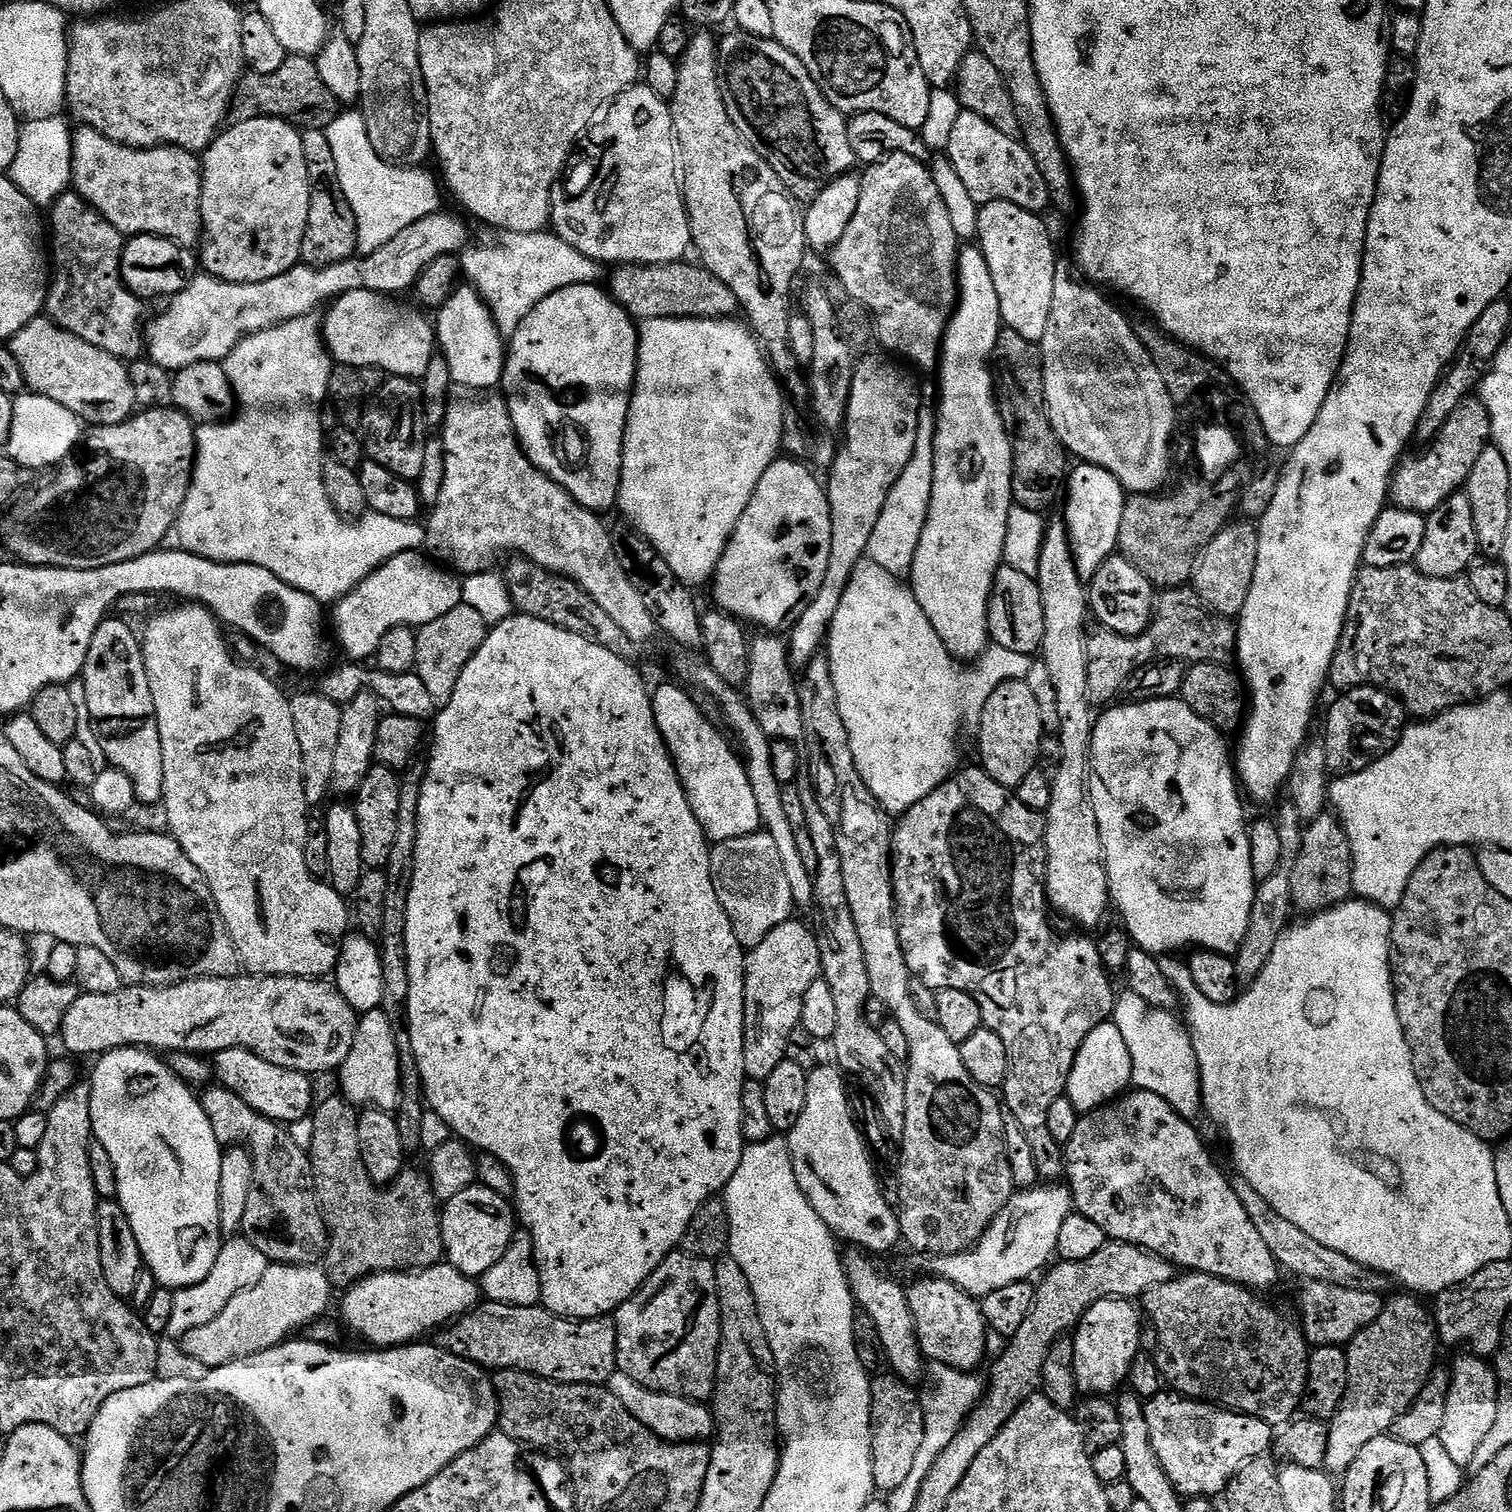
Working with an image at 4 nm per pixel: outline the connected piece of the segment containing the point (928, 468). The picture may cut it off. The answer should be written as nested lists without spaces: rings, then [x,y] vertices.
[[[930,406],[921,407],[914,453],[907,462],[905,470],[902,470],[901,477],[891,487],[881,517],[878,518],[874,533],[871,534],[870,542],[867,544],[867,559],[901,578],[911,573],[914,554],[917,553],[918,543],[921,541],[922,530],[925,529],[929,514],[930,494],[933,493],[935,433],[935,409]]]

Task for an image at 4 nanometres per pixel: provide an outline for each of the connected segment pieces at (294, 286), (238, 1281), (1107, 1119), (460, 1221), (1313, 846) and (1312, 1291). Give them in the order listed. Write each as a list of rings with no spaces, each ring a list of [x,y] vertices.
[[[440,210],[433,216],[422,218],[413,225],[402,230],[396,238],[390,239],[372,256],[355,255],[350,260],[343,260],[334,266],[325,268],[309,268],[301,262],[296,267],[286,270],[286,274],[278,274],[278,278],[266,278],[266,282],[250,282],[249,284],[228,284],[207,274],[197,274],[187,286],[167,301],[168,309],[157,320],[149,319],[146,324],[146,356],[158,362],[168,372],[175,373],[186,366],[194,366],[194,362],[223,362],[238,346],[245,336],[261,332],[267,328],[278,326],[282,322],[290,322],[294,318],[311,316],[317,311],[319,304],[327,305],[337,296],[350,290],[366,290],[385,294],[398,294],[415,285],[416,280],[439,256],[456,256],[465,251],[469,243],[468,228],[456,216],[447,216]]]
[[[243,1236],[229,1237],[220,1247],[218,1259],[214,1262],[214,1267],[210,1274],[206,1276],[200,1283],[196,1283],[192,1287],[177,1289],[174,1293],[173,1313],[170,1323],[167,1327],[167,1335],[175,1340],[183,1339],[183,1336],[190,1330],[198,1329],[200,1326],[206,1326],[212,1322],[226,1308],[230,1299],[237,1296],[238,1293],[244,1292],[247,1288],[253,1288],[265,1277],[266,1270],[269,1266],[269,1260],[253,1243],[245,1239]]]
[[[1139,1090],[1121,1094],[1112,1103],[1103,1104],[1101,1108],[1095,1108],[1094,1111],[1081,1115],[1078,1130],[1074,1130],[1074,1138],[1070,1138],[1070,1142],[1063,1149],[1066,1186],[1072,1191],[1072,1203],[1075,1211],[1090,1218],[1090,1222],[1094,1222],[1097,1226],[1102,1226],[1109,1241],[1145,1248],[1148,1252],[1153,1252],[1171,1261],[1179,1269],[1210,1274],[1220,1280],[1228,1280],[1232,1284],[1241,1284],[1243,1288],[1250,1288],[1257,1294],[1264,1294],[1267,1288],[1272,1288],[1279,1282],[1280,1276],[1282,1277],[1282,1269],[1276,1263],[1274,1254],[1270,1254],[1265,1240],[1258,1234],[1254,1222],[1250,1222],[1250,1214],[1246,1214],[1246,1206],[1242,1206],[1242,1202],[1238,1202],[1238,1194],[1234,1194],[1232,1189],[1232,1180],[1224,1177],[1220,1173],[1219,1166],[1212,1161],[1212,1156],[1208,1153],[1203,1138],[1196,1133],[1196,1127],[1197,1125],[1193,1121],[1178,1115],[1170,1106],[1170,1102],[1166,1102],[1166,1098],[1158,1098],[1158,1094]]]
[[[477,1182],[462,1190],[462,1194],[454,1194],[454,1198],[443,1205],[440,1225],[447,1263],[453,1264],[462,1274],[479,1278],[506,1254],[512,1235],[518,1230],[518,1216],[502,1194],[494,1194],[494,1190]]]
[[[1325,814],[1304,828],[1298,858],[1290,867],[1290,894],[1293,909],[1297,913],[1325,912],[1327,908],[1335,908],[1336,905],[1345,903],[1353,895],[1352,847],[1339,816]]]
[[[1307,1281],[1300,1292],[1300,1314],[1305,1337],[1312,1346],[1322,1344],[1347,1345],[1366,1326],[1382,1314],[1385,1301],[1381,1293],[1366,1290],[1348,1290],[1346,1286],[1334,1286],[1326,1282]]]

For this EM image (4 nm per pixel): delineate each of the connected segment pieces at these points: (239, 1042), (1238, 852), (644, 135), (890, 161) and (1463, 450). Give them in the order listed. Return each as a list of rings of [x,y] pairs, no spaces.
[[[241,974],[226,978],[184,980],[181,984],[171,984],[165,988],[134,984],[123,986],[112,994],[85,992],[77,995],[74,1006],[70,1006],[66,1018],[62,1018],[58,1040],[64,1043],[65,1050],[69,1052],[65,1053],[72,1058],[99,1058],[105,1052],[119,1048],[143,1048],[160,1054],[215,1054],[231,1048],[245,1048],[258,1054],[258,1058],[266,1058],[266,1062],[274,1062],[274,1066],[317,1074],[335,1073],[340,1069],[354,1046],[359,1025],[358,1013],[346,1002],[331,979]]]
[[[1173,698],[1171,700],[1138,700],[1135,702],[1117,703],[1115,706],[1109,707],[1107,710],[1099,713],[1098,719],[1095,721],[1092,729],[1092,763],[1088,774],[1088,792],[1092,795],[1092,805],[1094,806],[1094,814],[1098,818],[1098,830],[1102,838],[1102,850],[1104,851],[1104,865],[1108,871],[1108,890],[1110,893],[1111,903],[1120,911],[1120,916],[1124,919],[1123,927],[1131,936],[1131,943],[1135,945],[1139,951],[1151,952],[1153,954],[1176,954],[1179,948],[1191,949],[1195,946],[1197,949],[1206,952],[1218,952],[1221,954],[1234,954],[1242,946],[1242,938],[1246,938],[1246,926],[1250,926],[1250,906],[1254,906],[1254,894],[1256,893],[1257,879],[1254,870],[1250,866],[1250,838],[1248,837],[1249,821],[1244,821],[1244,804],[1240,801],[1242,797],[1241,789],[1238,787],[1238,777],[1234,771],[1233,761],[1230,759],[1230,748],[1224,745],[1225,737],[1218,729],[1208,721],[1203,720],[1198,714],[1194,714],[1194,710],[1190,710],[1190,706],[1184,704],[1183,699]]]
[[[637,82],[608,105],[602,119],[593,123],[591,136],[598,147],[604,148],[604,157],[581,196],[573,200],[557,199],[553,203],[550,224],[556,235],[586,258],[604,266],[681,263],[692,248],[692,231],[684,195],[680,193],[680,177],[676,170],[676,137],[672,135],[669,101],[658,98],[658,94],[654,94],[647,84]]]
[[[894,152],[877,164],[867,165],[863,171],[858,210],[854,218],[850,218],[850,226],[846,226],[846,234],[842,234],[832,247],[832,268],[841,286],[860,303],[857,305],[870,313],[875,339],[878,344],[880,340],[885,353],[896,358],[905,356],[913,369],[935,369],[940,359],[944,331],[948,328],[958,295],[958,241],[950,213],[946,210],[946,202],[942,202],[942,194],[938,194],[938,186],[934,186],[931,167],[923,160]]]
[[[1475,395],[1466,399],[1450,414],[1442,430],[1427,445],[1425,452],[1417,456],[1405,455],[1396,465],[1396,471],[1390,485],[1390,500],[1397,508],[1405,508],[1411,512],[1427,514],[1433,512],[1446,498],[1461,491],[1470,478],[1470,470],[1474,470],[1474,462],[1478,462],[1478,454],[1489,447],[1492,435],[1492,419],[1486,406]]]

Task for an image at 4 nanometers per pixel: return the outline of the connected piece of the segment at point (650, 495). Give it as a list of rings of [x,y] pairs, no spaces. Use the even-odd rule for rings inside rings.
[[[654,318],[643,321],[639,325],[638,331],[640,345],[636,359],[636,382],[632,386],[632,401],[624,431],[618,508],[619,511],[624,511],[624,516],[628,519],[625,521],[641,536],[645,536],[654,550],[658,550],[658,554],[666,562],[666,566],[670,566],[670,570],[674,570],[678,579],[689,586],[707,585],[716,574],[718,562],[734,534],[734,526],[738,526],[738,518],[742,518],[742,510],[746,510],[762,474],[766,474],[768,467],[781,455],[780,439],[782,439],[787,455],[804,458],[804,455],[810,450],[810,436],[796,422],[788,425],[784,430],[784,402],[782,400],[784,396],[781,387],[778,385],[777,377],[768,363],[768,357],[760,341],[756,339],[747,323],[736,318],[703,320]]]

